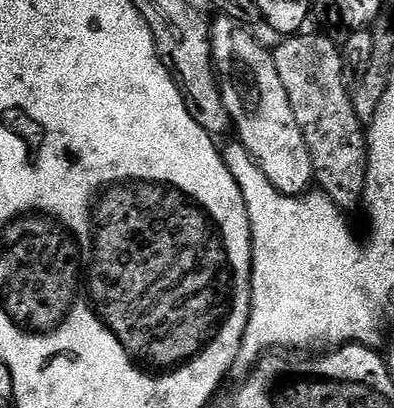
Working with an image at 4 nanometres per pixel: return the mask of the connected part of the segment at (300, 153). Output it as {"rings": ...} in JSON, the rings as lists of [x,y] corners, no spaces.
{"rings":[[[274,59],[266,64],[262,60],[214,60],[214,70],[233,131],[238,131],[237,143],[244,145],[246,153],[258,163],[260,170],[264,170],[268,182],[272,182],[276,190],[285,196],[303,195],[314,178],[312,158],[300,134],[296,114],[292,114],[284,82],[275,79],[271,84],[266,84],[262,77],[262,72],[274,73]]]}

